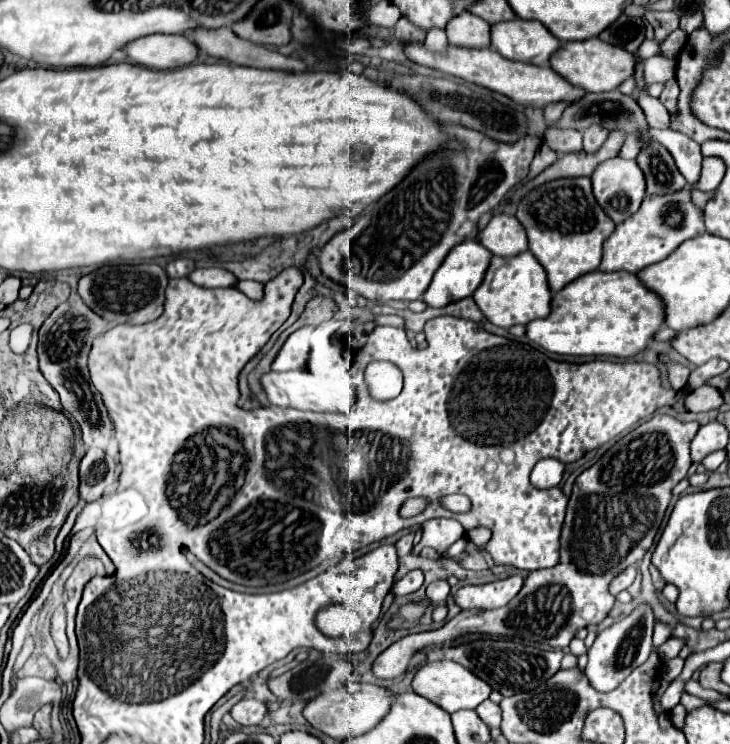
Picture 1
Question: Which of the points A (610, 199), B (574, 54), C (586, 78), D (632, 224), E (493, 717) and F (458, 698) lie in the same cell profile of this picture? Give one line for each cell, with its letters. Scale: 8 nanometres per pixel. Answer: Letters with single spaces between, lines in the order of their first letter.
A
B C
D
E
F

